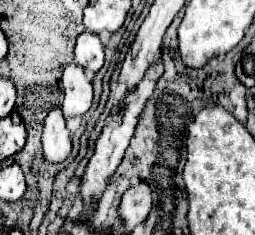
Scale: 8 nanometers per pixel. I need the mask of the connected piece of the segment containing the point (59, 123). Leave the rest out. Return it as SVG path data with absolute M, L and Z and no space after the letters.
M59 108L51 110L43 122L43 158L47 162L63 162L71 152L71 136L65 128L65 118Z

